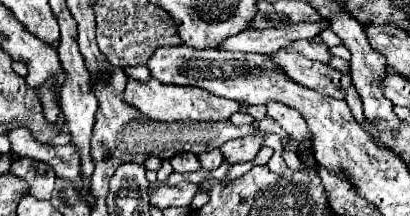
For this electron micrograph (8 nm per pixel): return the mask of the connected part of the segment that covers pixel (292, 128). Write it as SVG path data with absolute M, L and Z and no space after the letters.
M276 102L266 104L266 108L268 108L268 116L270 116L272 120L276 120L292 138L296 138L296 140L300 140L300 142L312 144L314 138L312 138L312 132L310 132L310 128L308 128L308 124L306 124L306 120L302 120L302 118L298 116L298 112L296 112L294 108L288 108L288 106L276 104Z

